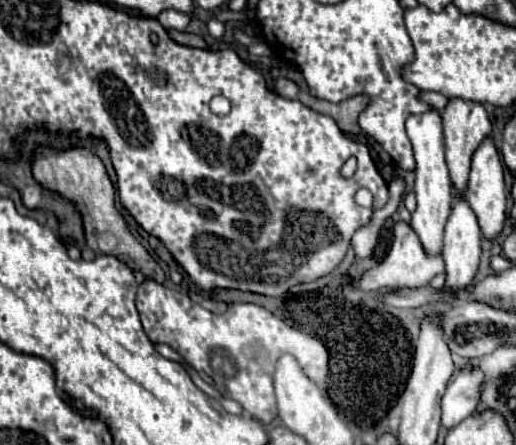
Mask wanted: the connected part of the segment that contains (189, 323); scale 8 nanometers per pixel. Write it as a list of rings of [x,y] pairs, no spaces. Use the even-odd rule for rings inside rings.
[[[146,279],[136,293],[136,309],[150,341],[170,345],[206,383],[216,387],[224,397],[238,401],[250,417],[262,423],[270,423],[276,417],[272,373],[280,353],[292,353],[300,361],[304,373],[314,375],[316,383],[322,383],[328,375],[328,351],[324,343],[288,325],[264,307],[232,303],[218,315],[192,303],[188,295],[168,289],[154,279]],[[250,347],[260,347],[260,359],[252,355]]]

